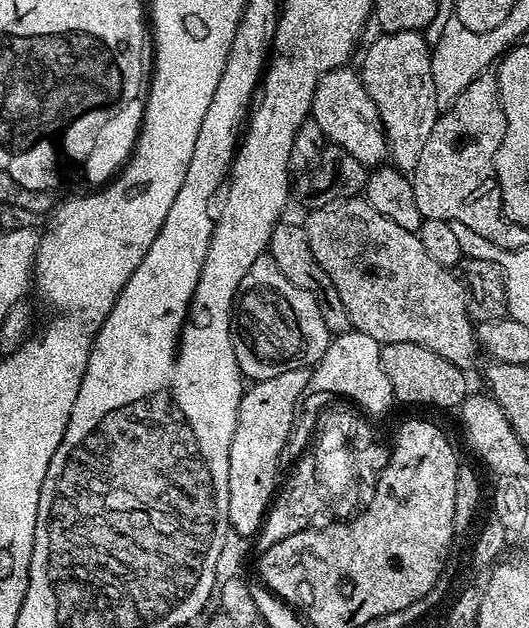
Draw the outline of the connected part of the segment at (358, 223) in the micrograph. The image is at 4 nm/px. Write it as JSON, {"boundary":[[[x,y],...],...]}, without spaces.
{"boundary":[[[355,197],[345,200],[344,207],[346,207],[346,211],[341,211],[338,207],[341,206],[319,206],[319,211],[312,212],[304,220],[304,226],[308,233],[308,245],[312,249],[312,257],[316,257],[316,261],[320,261],[320,269],[324,269],[324,273],[328,273],[328,277],[332,280],[332,285],[336,285],[336,293],[340,293],[341,299],[344,300],[344,309],[348,309],[351,328],[360,333],[368,333],[368,337],[372,337],[377,343],[381,344],[411,343],[412,345],[424,345],[428,349],[432,349],[432,353],[440,353],[440,357],[452,361],[452,365],[463,369],[470,369],[470,366],[474,363],[474,358],[480,355],[480,344],[476,334],[475,324],[472,322],[472,311],[468,306],[467,284],[459,276],[458,280],[454,276],[455,272],[451,268],[432,261],[432,257],[428,257],[424,245],[420,245],[415,232],[409,231],[408,229],[400,229],[400,225],[396,225],[396,221],[388,221],[388,217],[384,217],[384,213],[376,213],[376,209],[372,209],[372,205],[365,197]]]}

